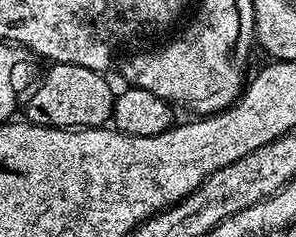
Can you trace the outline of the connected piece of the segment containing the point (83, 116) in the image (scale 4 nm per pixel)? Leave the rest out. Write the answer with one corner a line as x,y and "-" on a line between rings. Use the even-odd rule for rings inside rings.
55,63
48,68
45,76
40,76
39,82
32,88
27,102
24,104
24,118
40,127
68,127
80,129
83,127
104,127
113,118
113,101
115,91
109,88
106,76
99,71
83,69
83,65
67,65

